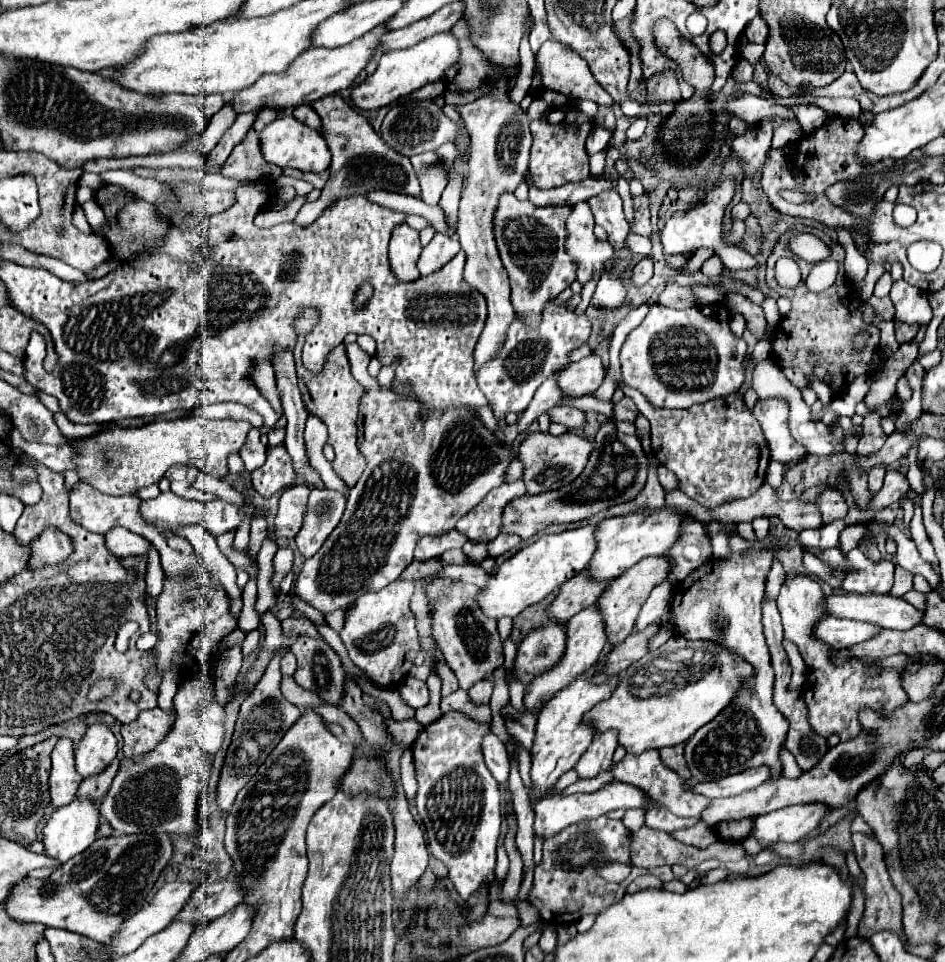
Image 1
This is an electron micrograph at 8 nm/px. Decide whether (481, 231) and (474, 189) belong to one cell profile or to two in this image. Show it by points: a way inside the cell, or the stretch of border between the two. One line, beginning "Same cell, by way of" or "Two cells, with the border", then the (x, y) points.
Same cell, by way of (470, 219)

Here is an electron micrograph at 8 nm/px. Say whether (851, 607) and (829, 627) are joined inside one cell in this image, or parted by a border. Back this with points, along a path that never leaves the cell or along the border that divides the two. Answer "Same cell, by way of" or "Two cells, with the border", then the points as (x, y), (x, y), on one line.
Two cells, with the border (826, 616), (838, 619), (856, 620), (862, 623), (869, 623), (873, 624), (874, 627), (879, 627), (880, 629)

